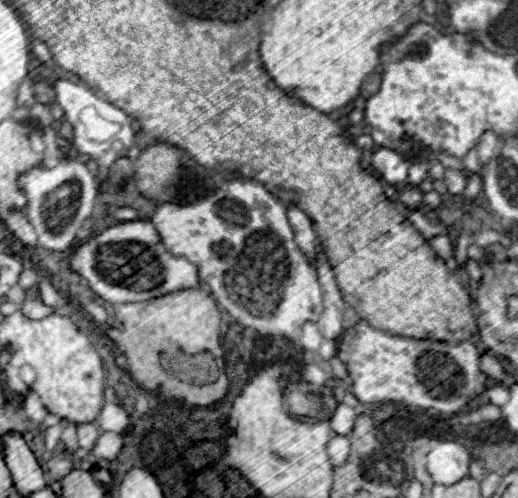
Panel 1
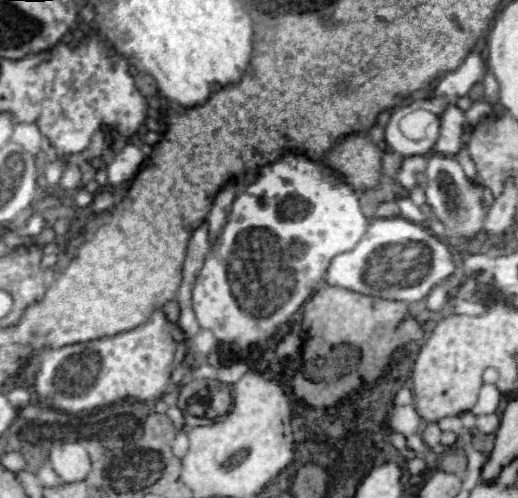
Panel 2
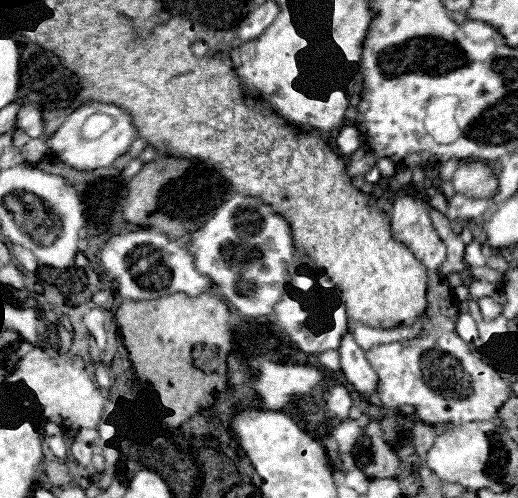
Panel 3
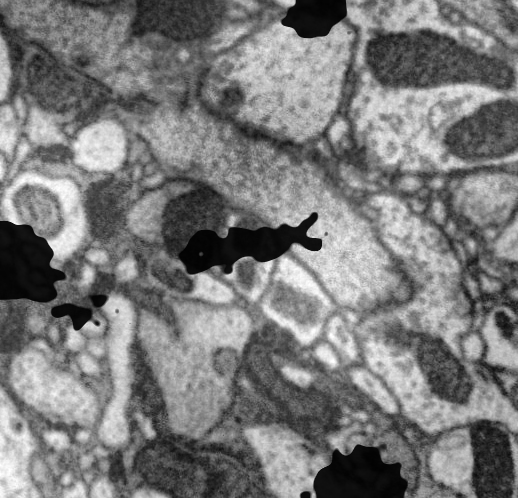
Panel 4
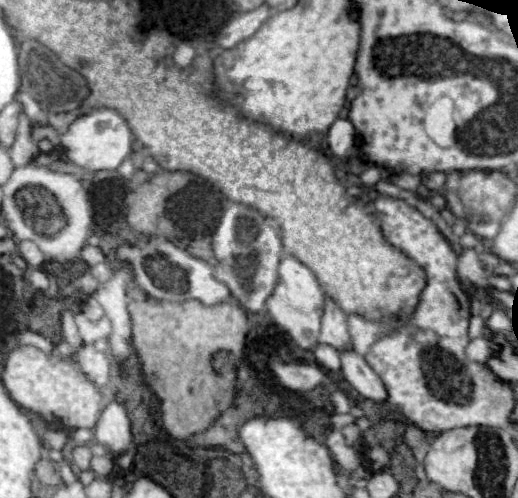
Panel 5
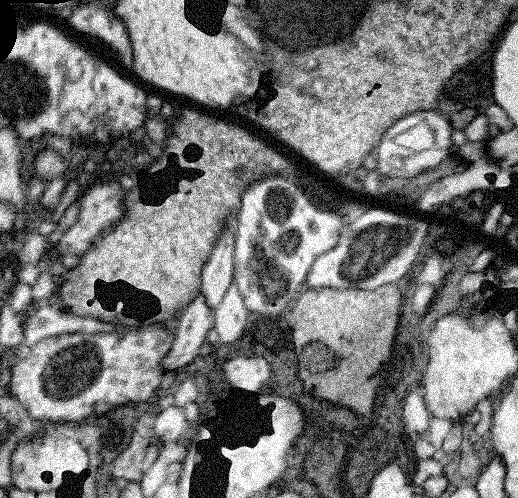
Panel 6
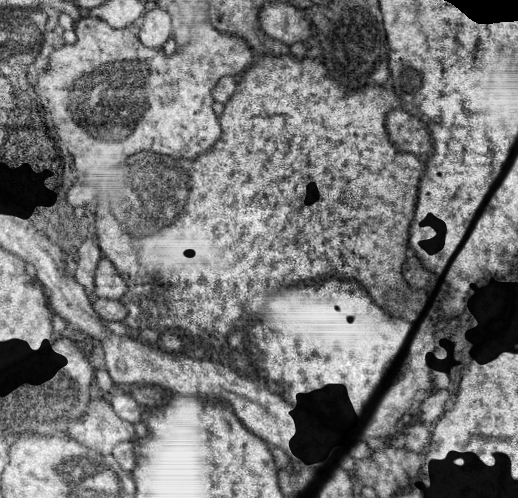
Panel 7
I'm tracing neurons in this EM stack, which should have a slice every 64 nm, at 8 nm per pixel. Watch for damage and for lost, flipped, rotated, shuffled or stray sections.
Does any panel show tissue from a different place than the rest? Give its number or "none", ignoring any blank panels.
7

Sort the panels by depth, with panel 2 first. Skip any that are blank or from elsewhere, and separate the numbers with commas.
2, 1, 6, 3, 5, 4

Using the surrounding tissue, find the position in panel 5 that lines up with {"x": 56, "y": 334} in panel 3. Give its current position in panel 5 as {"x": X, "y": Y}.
{"x": 51, "y": 326}

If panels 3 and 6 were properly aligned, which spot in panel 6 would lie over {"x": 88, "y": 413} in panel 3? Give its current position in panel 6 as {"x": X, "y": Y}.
{"x": 440, "y": 401}

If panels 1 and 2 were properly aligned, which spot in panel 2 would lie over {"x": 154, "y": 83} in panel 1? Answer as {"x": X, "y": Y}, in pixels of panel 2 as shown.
{"x": 363, "y": 83}

